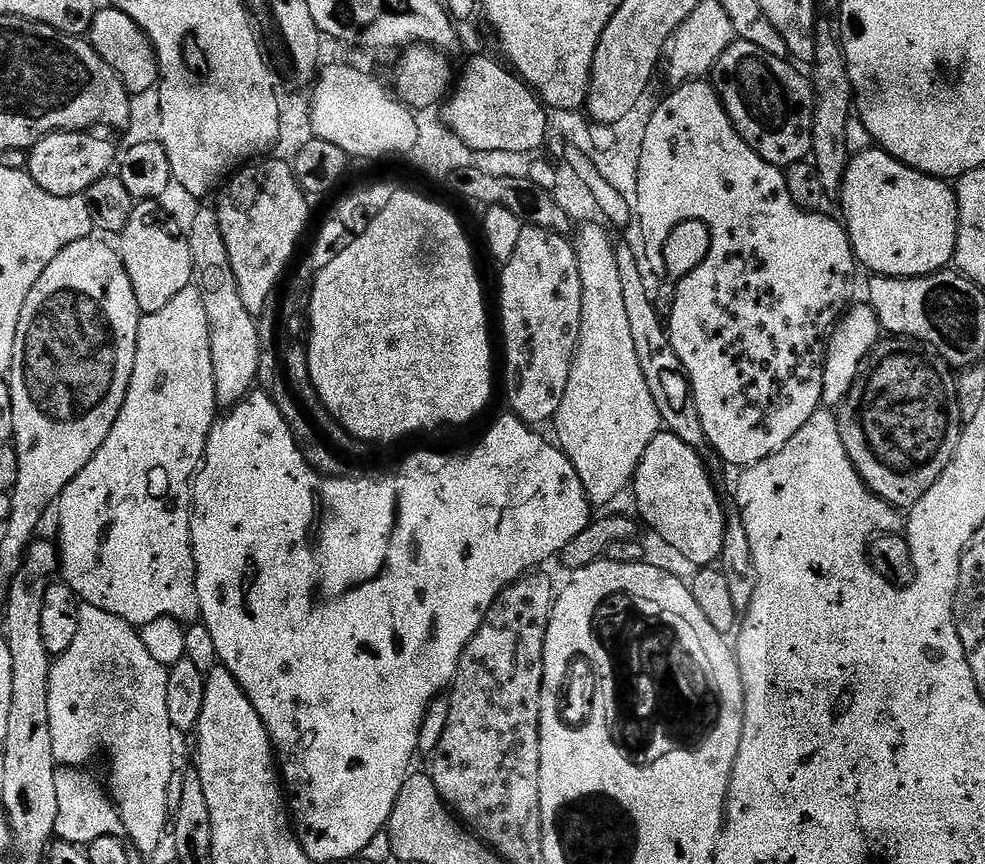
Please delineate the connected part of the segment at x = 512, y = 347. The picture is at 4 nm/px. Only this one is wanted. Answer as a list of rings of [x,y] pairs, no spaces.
[[[524,226],[521,230],[520,239],[515,246],[512,259],[503,265],[504,273],[500,276],[500,300],[504,304],[524,303],[524,308],[508,308],[504,312],[504,348],[508,351],[508,364],[512,367],[512,373],[508,376],[508,404],[511,411],[519,420],[533,426],[541,426],[547,422],[555,421],[556,412],[562,406],[562,398],[566,394],[566,386],[570,382],[570,370],[576,357],[576,347],[580,341],[580,308],[582,304],[582,278],[578,270],[578,258],[572,245],[572,240],[567,235],[560,235],[550,229],[535,226]]]

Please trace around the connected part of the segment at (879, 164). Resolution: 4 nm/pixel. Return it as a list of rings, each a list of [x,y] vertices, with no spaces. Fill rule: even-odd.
[[[872,146],[869,152],[860,152],[851,157],[848,169],[844,171],[844,184],[840,187],[839,203],[844,203],[843,223],[852,240],[857,261],[869,268],[869,273],[889,278],[911,278],[932,276],[945,271],[957,255],[958,206],[953,185],[947,180],[927,176],[908,167],[885,152],[879,146]]]

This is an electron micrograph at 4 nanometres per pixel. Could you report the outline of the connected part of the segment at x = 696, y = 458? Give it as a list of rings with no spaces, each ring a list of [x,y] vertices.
[[[661,430],[646,446],[634,477],[636,504],[648,528],[697,566],[715,565],[724,555],[728,522],[711,475],[705,457],[697,449],[686,446],[673,432]]]

